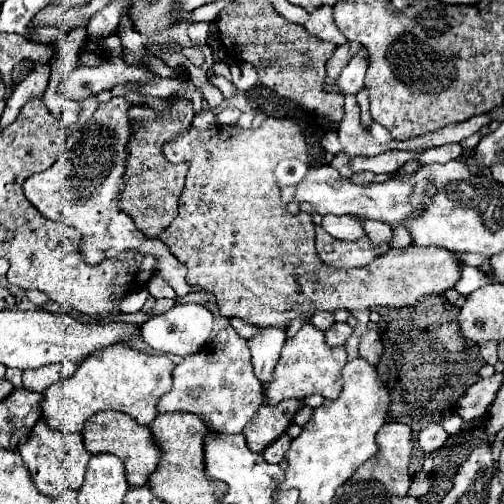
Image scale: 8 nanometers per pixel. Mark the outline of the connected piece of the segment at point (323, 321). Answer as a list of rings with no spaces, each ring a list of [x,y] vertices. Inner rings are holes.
[[[320,311],[320,313],[314,313],[314,317],[310,319],[310,323],[312,323],[314,327],[322,329],[322,331],[328,331],[328,327],[334,325],[336,321],[334,321],[334,315],[332,315],[332,313],[328,313],[328,311]]]

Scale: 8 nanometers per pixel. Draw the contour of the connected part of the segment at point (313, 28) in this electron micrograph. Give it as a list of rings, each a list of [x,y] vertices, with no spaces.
[[[328,5],[310,13],[310,19],[304,27],[310,35],[316,35],[324,41],[332,41],[334,45],[348,43],[348,39],[338,31],[338,27],[334,23],[334,17],[332,17],[332,7],[328,7]]]

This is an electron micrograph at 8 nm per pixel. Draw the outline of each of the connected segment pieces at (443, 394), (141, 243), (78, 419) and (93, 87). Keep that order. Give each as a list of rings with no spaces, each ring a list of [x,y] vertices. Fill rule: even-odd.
[[[430,295],[420,299],[412,307],[402,309],[376,309],[382,317],[382,345],[384,353],[378,361],[378,373],[384,377],[384,383],[390,391],[390,419],[400,421],[412,427],[414,433],[420,433],[428,423],[440,423],[444,413],[456,405],[456,401],[466,393],[468,385],[478,381],[478,371],[484,367],[484,359],[476,345],[462,337],[462,333],[448,333],[450,343],[454,339],[460,345],[444,345],[444,355],[438,355],[438,329],[444,323],[456,321],[458,309],[452,307],[444,295]]]
[[[112,97],[110,101],[100,103],[90,121],[86,121],[84,127],[70,137],[74,139],[74,143],[80,143],[80,149],[76,145],[70,151],[64,151],[50,169],[28,177],[24,183],[24,193],[26,199],[46,219],[60,221],[82,231],[82,255],[84,261],[88,261],[90,265],[98,265],[100,261],[130,249],[156,255],[156,275],[166,279],[178,297],[184,297],[192,291],[192,287],[186,281],[184,263],[180,263],[162,241],[146,241],[146,237],[136,229],[132,217],[128,217],[118,205],[120,193],[126,185],[122,175],[126,169],[126,145],[130,139],[128,109],[130,105],[128,101],[124,101],[124,97]]]
[[[118,343],[88,355],[76,373],[44,391],[42,419],[64,433],[80,433],[86,419],[96,411],[120,411],[132,415],[140,425],[150,425],[158,415],[158,399],[172,389],[174,363],[166,355],[146,355],[138,349]]]
[[[108,57],[98,67],[76,67],[60,83],[58,89],[68,99],[82,101],[90,95],[96,95],[120,83],[124,85],[124,83],[148,83],[148,81],[150,81],[148,71],[134,65],[126,65],[122,57]]]

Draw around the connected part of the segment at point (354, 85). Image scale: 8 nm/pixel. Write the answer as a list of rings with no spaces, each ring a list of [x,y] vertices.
[[[362,47],[360,53],[356,53],[356,57],[352,57],[348,67],[342,69],[342,73],[338,77],[338,83],[336,83],[338,89],[344,95],[356,95],[364,85],[366,67],[368,67],[368,53],[366,53],[366,47]]]

